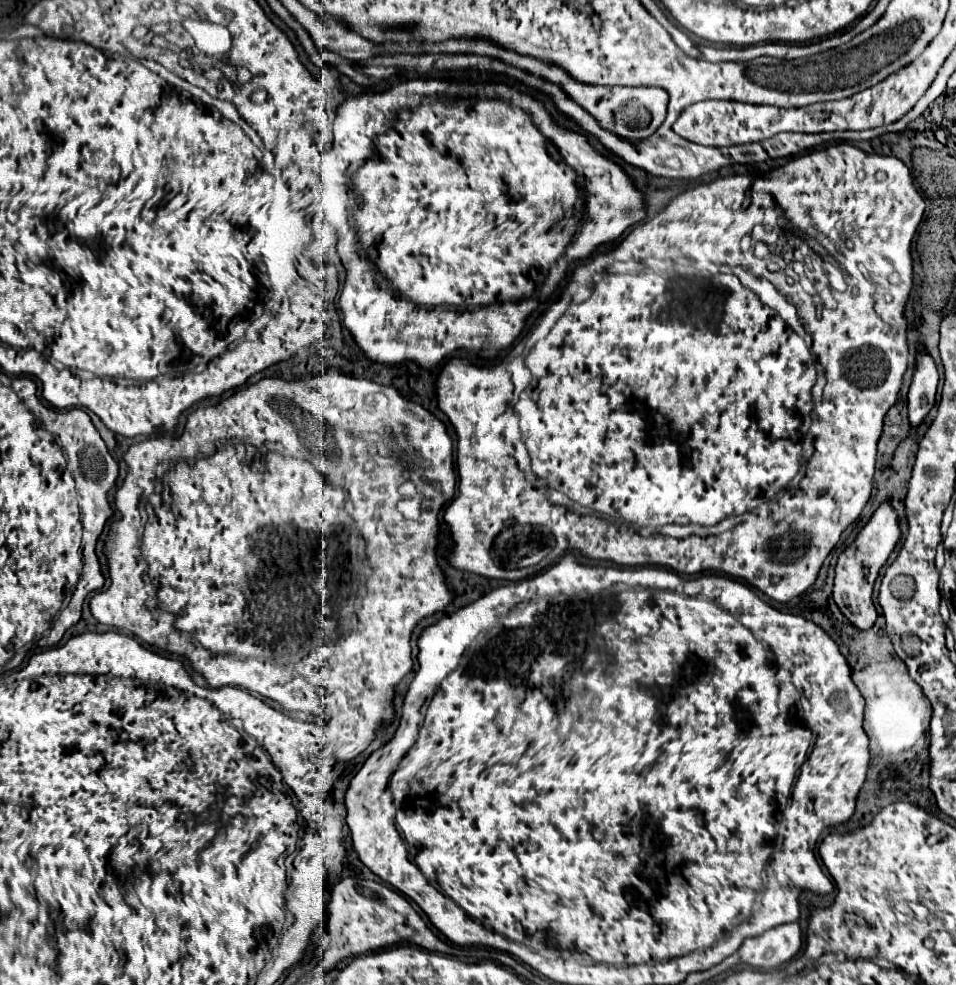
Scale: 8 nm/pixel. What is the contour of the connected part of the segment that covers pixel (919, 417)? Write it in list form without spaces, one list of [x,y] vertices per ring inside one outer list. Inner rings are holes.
[[[919,345],[917,371],[915,371],[915,377],[913,377],[913,383],[909,389],[909,423],[911,423],[911,427],[919,427],[923,423],[923,419],[927,417],[927,413],[931,411],[931,407],[935,403],[937,383],[939,383],[937,367],[935,367],[933,359],[929,357],[929,353],[925,351],[925,347]]]

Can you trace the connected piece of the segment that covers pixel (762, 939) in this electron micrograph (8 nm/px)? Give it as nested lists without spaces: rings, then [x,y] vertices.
[[[785,923],[773,931],[765,931],[755,939],[747,939],[735,957],[737,961],[757,967],[775,969],[793,959],[801,949],[801,927],[799,923]]]

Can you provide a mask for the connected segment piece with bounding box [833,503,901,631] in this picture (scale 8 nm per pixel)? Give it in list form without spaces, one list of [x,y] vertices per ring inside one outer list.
[[[883,503],[875,511],[871,521],[863,527],[863,531],[857,535],[857,539],[839,555],[837,569],[835,569],[833,599],[835,599],[837,607],[841,609],[841,613],[861,631],[871,629],[875,619],[877,619],[877,609],[871,601],[873,585],[875,585],[875,579],[879,575],[879,569],[887,563],[887,559],[889,559],[891,551],[895,549],[899,537],[901,537],[901,533],[899,533],[895,511],[889,503]]]

